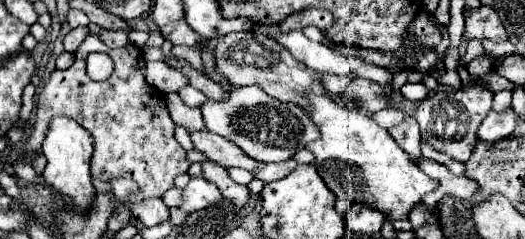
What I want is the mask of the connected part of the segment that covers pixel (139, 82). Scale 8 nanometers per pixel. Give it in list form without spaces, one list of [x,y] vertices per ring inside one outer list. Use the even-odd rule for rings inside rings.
[[[90,35],[80,49],[76,51],[76,63],[64,71],[54,71],[50,81],[44,85],[40,97],[38,97],[38,105],[36,105],[36,123],[32,129],[32,135],[28,137],[28,147],[26,151],[38,151],[41,148],[42,141],[48,133],[50,127],[50,119],[54,115],[66,115],[74,121],[78,121],[84,129],[90,131],[90,135],[94,137],[94,167],[92,167],[92,177],[100,179],[100,181],[110,181],[114,177],[124,177],[124,179],[132,179],[136,181],[136,185],[140,187],[138,193],[134,193],[134,203],[142,201],[142,199],[150,199],[150,197],[162,197],[170,187],[174,187],[174,179],[180,173],[186,173],[190,167],[190,161],[186,159],[186,151],[178,145],[178,141],[174,139],[174,121],[170,119],[168,113],[168,101],[166,97],[154,89],[152,85],[146,83],[144,77],[146,71],[146,61],[144,55],[138,47],[128,45],[122,49],[110,49],[106,47],[96,35]],[[90,51],[104,51],[112,57],[114,61],[114,71],[106,81],[92,81],[86,75],[86,57]]]

